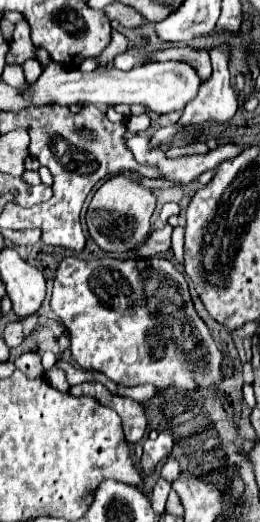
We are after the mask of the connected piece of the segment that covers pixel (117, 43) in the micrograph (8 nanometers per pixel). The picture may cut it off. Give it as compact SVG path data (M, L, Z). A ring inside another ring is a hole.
M112 29L112 41L110 41L110 45L96 57L96 61L98 61L100 67L108 67L110 61L112 61L118 53L124 53L126 49L128 49L128 39L126 39L118 29Z

